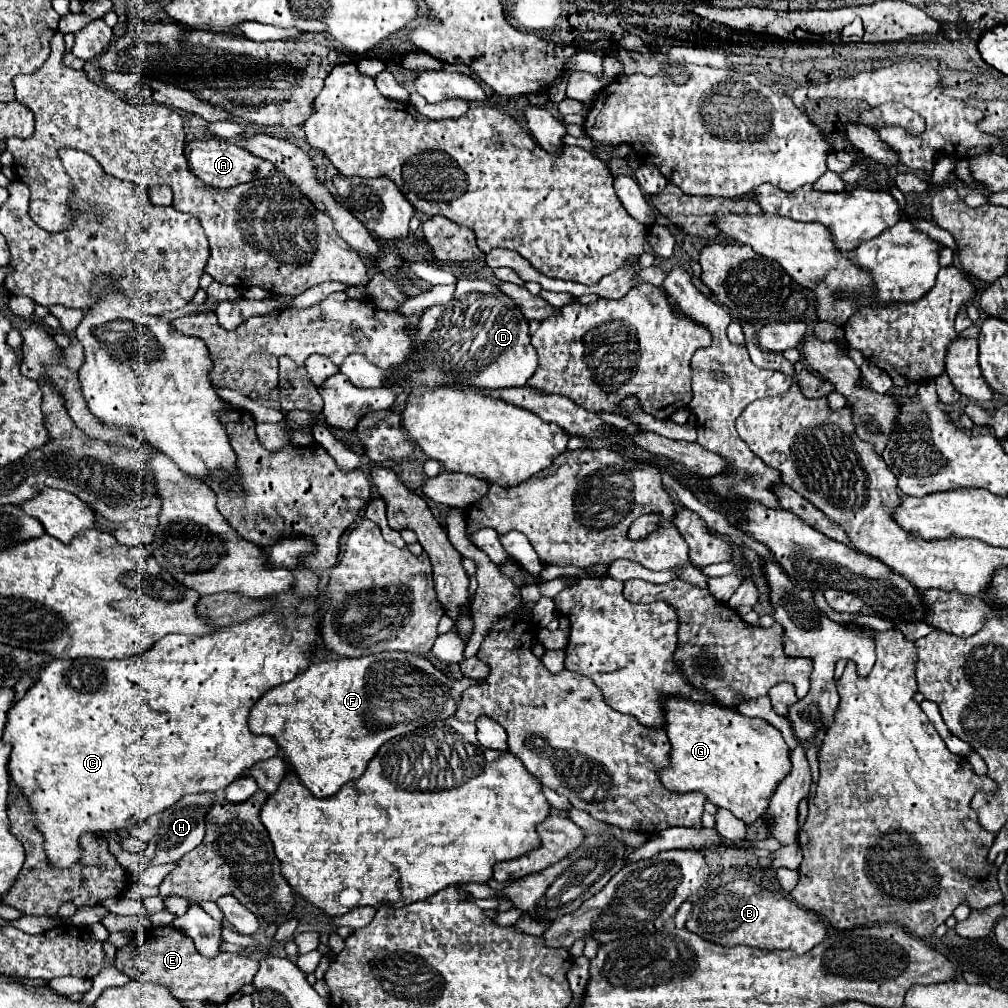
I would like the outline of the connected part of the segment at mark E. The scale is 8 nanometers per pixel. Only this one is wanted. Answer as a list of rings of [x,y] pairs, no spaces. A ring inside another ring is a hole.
[[[153,927],[135,937],[129,945],[117,951],[115,967],[133,979],[153,981],[165,985],[177,999],[197,999],[213,1005],[229,1001],[245,983],[251,983],[257,973],[257,961],[243,953],[219,953],[217,957],[203,957],[191,937],[175,927]]]

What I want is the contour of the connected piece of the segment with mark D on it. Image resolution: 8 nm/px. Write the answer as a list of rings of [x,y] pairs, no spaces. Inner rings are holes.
[[[459,279],[453,299],[447,305],[435,305],[425,309],[423,317],[415,325],[419,335],[415,337],[415,353],[411,359],[419,363],[419,369],[407,375],[407,385],[403,387],[407,393],[413,387],[435,387],[435,385],[451,385],[451,387],[521,387],[527,385],[529,377],[537,369],[537,351],[529,339],[529,323],[519,311],[519,307],[503,295],[491,281],[469,281]]]

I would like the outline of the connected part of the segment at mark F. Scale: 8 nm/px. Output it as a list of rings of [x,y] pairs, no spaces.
[[[385,651],[355,659],[343,657],[313,661],[305,671],[297,673],[295,679],[269,689],[253,705],[249,727],[253,733],[271,735],[277,741],[277,745],[283,749],[283,759],[295,769],[301,783],[315,797],[329,797],[347,781],[359,779],[367,763],[385,741],[403,733],[411,733],[437,719],[453,717],[463,689],[479,682],[480,680],[467,677],[457,681],[449,679],[429,659],[401,651]]]

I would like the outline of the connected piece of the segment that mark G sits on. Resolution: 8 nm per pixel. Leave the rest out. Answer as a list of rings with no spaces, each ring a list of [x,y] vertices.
[[[663,697],[661,703],[665,713],[665,731],[671,743],[669,765],[657,771],[661,783],[675,793],[699,791],[707,797],[707,801],[729,809],[745,823],[753,823],[755,819],[763,817],[769,805],[769,797],[775,793],[779,781],[783,781],[791,771],[789,749],[781,733],[763,719],[745,717],[739,711],[717,703],[699,703],[685,697]]]

